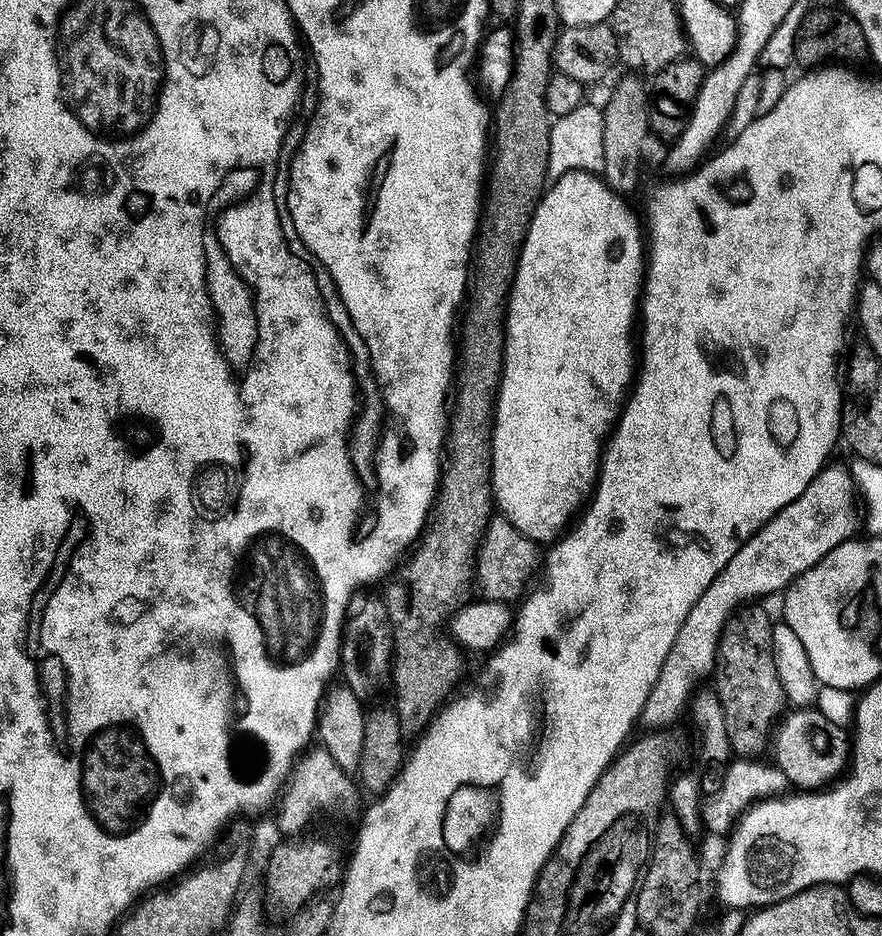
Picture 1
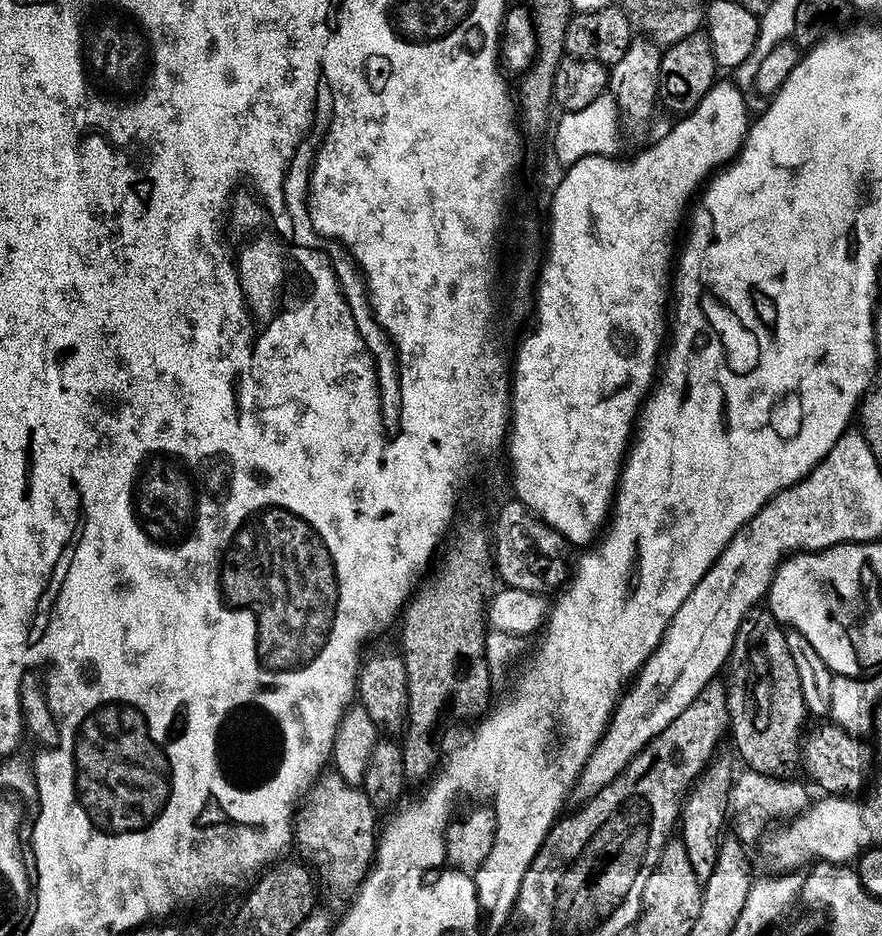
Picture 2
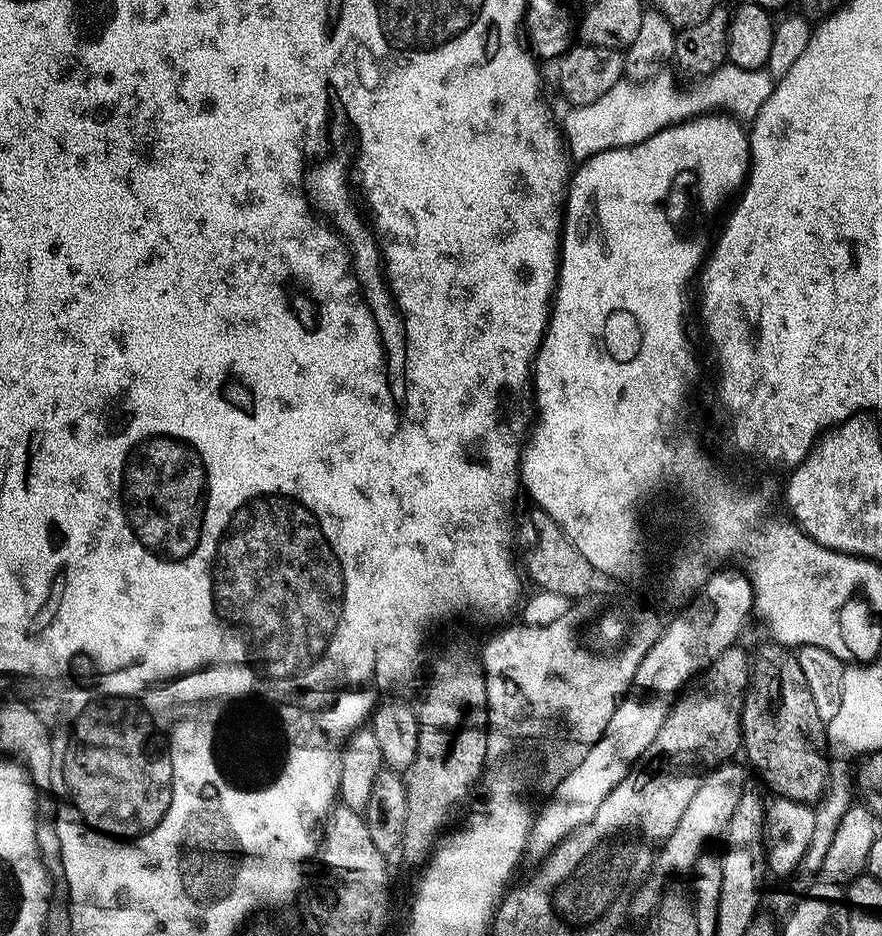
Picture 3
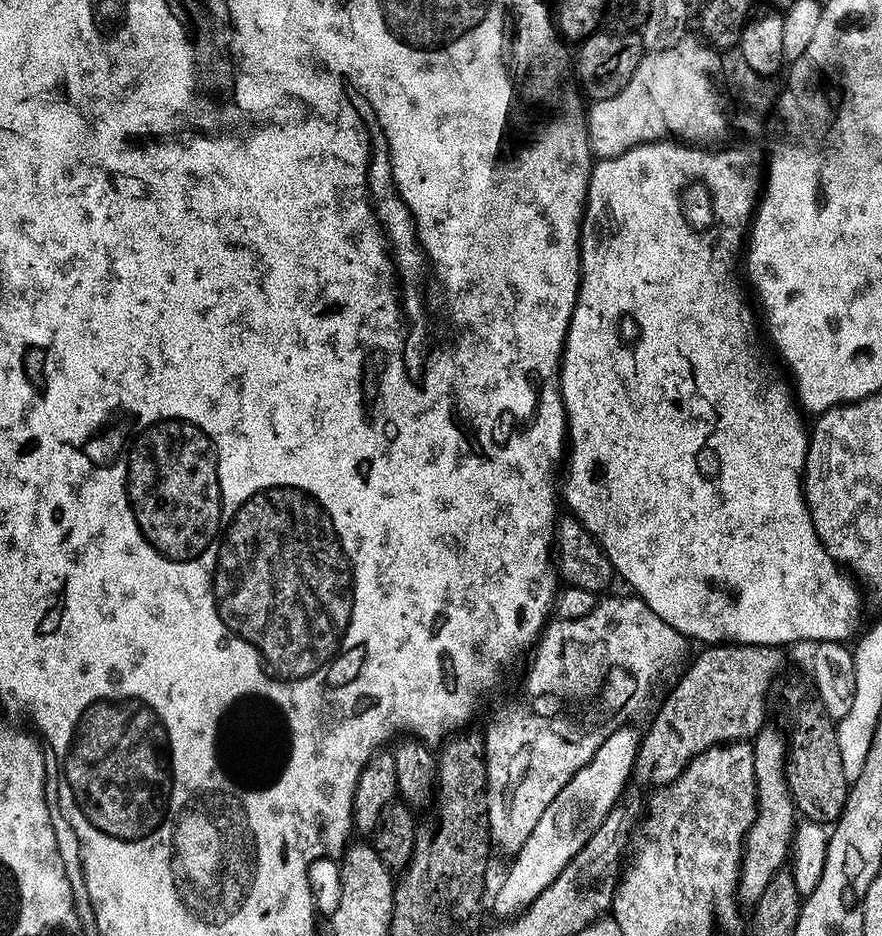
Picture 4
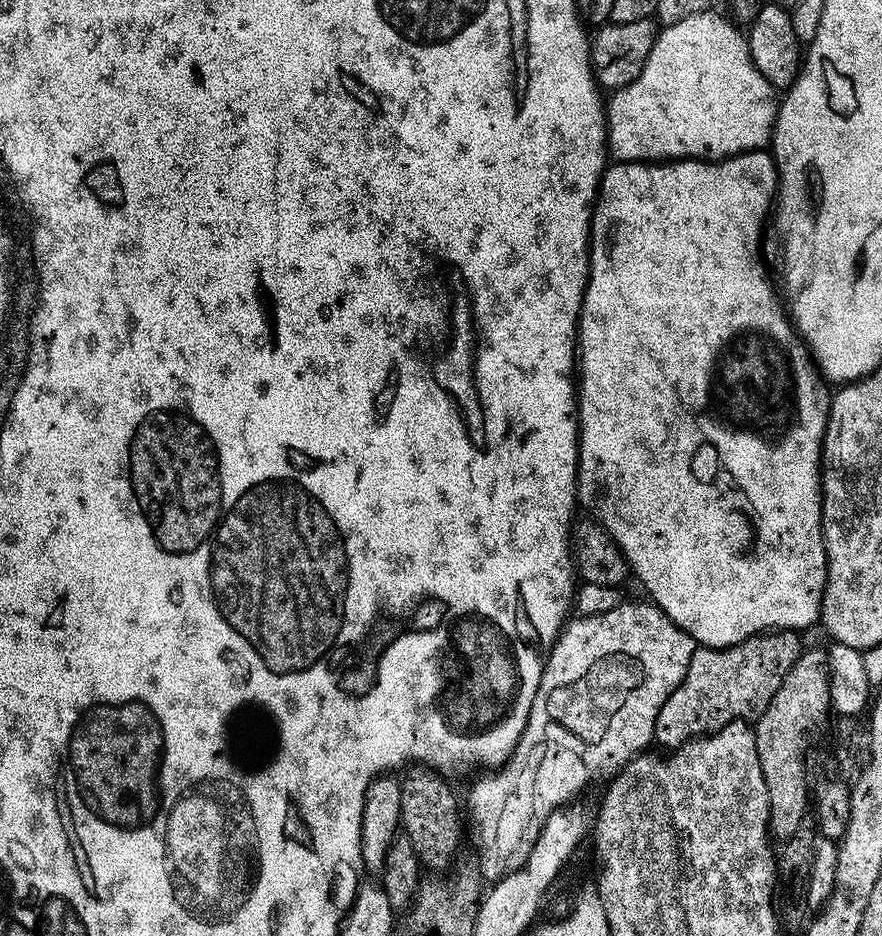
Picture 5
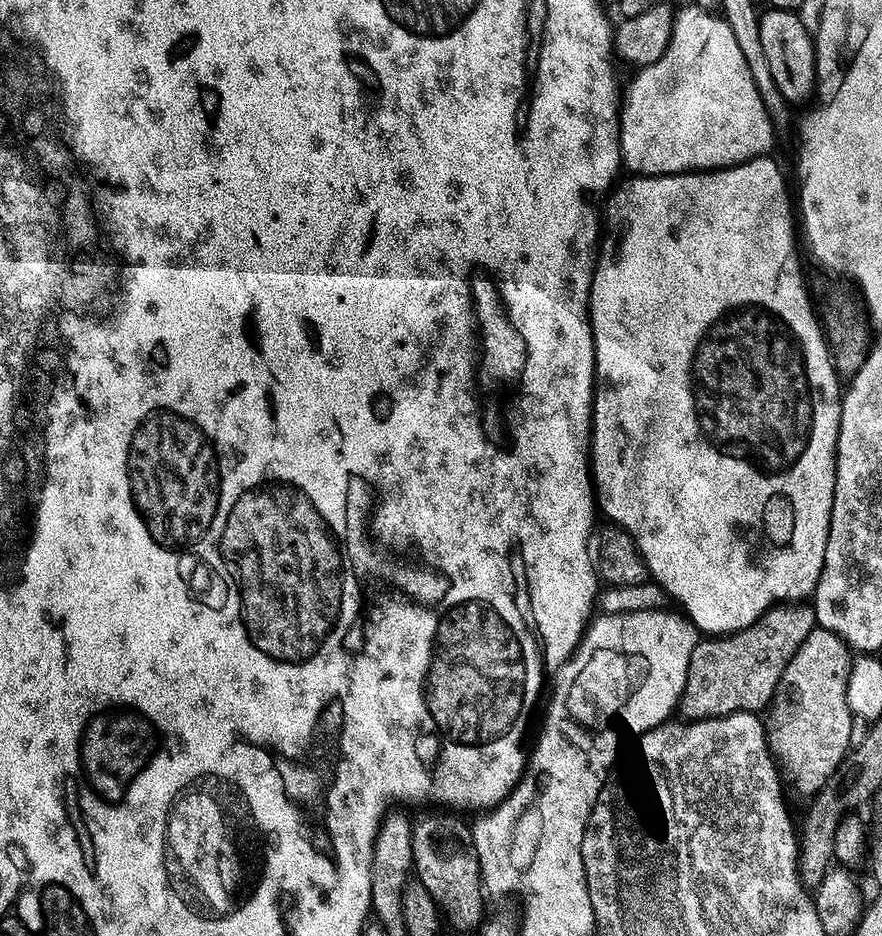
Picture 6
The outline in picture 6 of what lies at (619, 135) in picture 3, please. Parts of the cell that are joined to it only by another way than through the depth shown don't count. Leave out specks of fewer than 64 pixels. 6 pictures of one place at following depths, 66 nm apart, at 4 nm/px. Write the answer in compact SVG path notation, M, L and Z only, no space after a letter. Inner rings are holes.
M690 6L675 13L673 22L672 37L669 45L666 46L665 53L652 65L641 67L636 72L632 85L626 88L622 96L620 105L620 158L625 169L629 168L629 173L642 176L673 176L679 172L706 172L714 168L732 168L736 164L741 164L747 160L753 160L756 156L767 156L773 150L772 143L776 136L772 133L774 121L768 116L767 108L763 105L762 95L754 84L751 77L750 68L742 56L741 47L738 46L737 39L728 21L719 15L713 14L705 8Z

